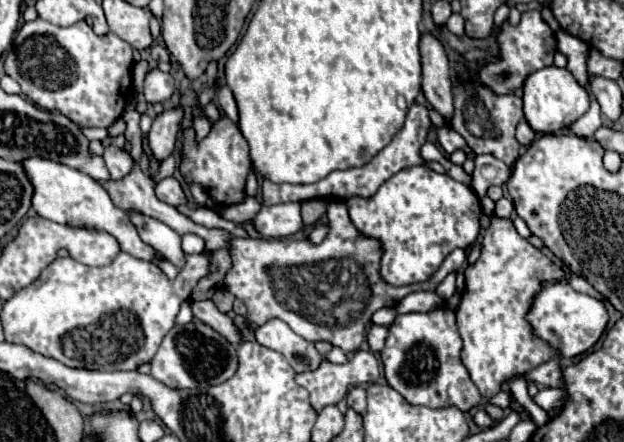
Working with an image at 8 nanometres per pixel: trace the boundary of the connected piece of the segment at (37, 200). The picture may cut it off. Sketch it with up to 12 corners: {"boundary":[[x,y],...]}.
{"boundary":[[44,157],[20,161],[32,209],[114,235],[136,259],[158,255],[88,175]]}

